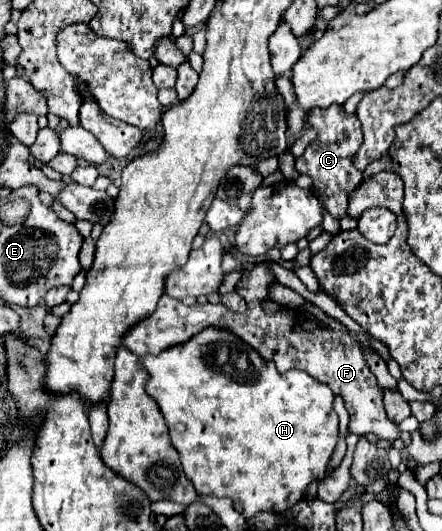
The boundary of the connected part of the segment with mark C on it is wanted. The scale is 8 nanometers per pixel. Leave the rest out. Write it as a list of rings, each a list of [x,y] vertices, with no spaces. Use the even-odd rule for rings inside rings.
[[[335,104],[331,108],[313,108],[307,114],[307,126],[317,130],[317,138],[305,148],[303,156],[297,158],[295,168],[297,172],[311,176],[311,192],[315,192],[315,196],[319,196],[325,208],[339,220],[347,216],[349,196],[363,182],[363,172],[353,166],[353,156],[359,150],[359,144],[363,144],[361,122],[355,114],[347,114],[343,106]]]

